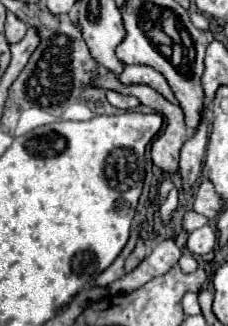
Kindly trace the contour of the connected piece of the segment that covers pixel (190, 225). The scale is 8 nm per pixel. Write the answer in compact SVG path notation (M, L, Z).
M193 209L183 215L183 231L185 231L185 233L191 233L191 231L195 231L195 229L207 225L207 223L209 223L209 219L203 217L203 215L199 215L199 213L193 211Z

